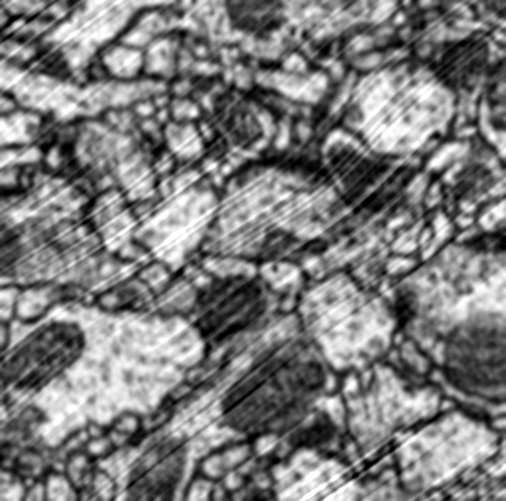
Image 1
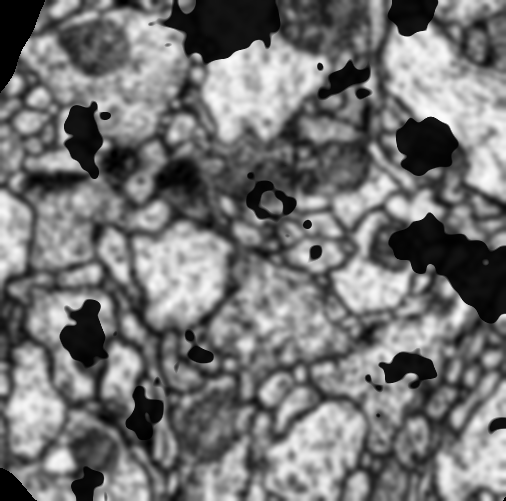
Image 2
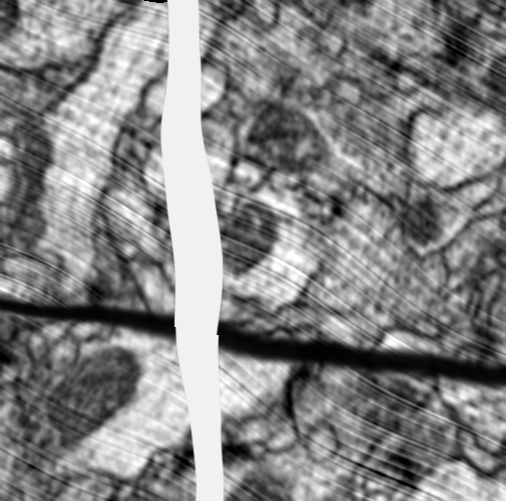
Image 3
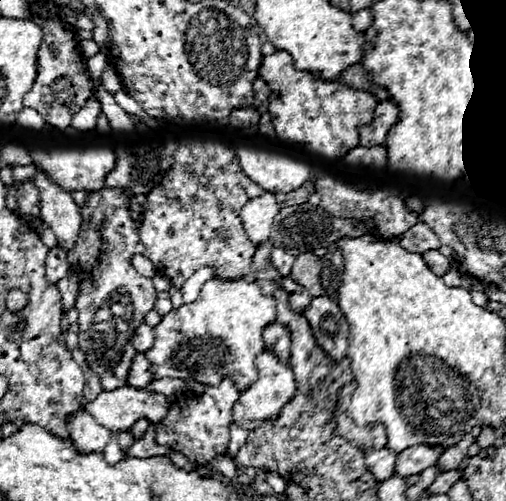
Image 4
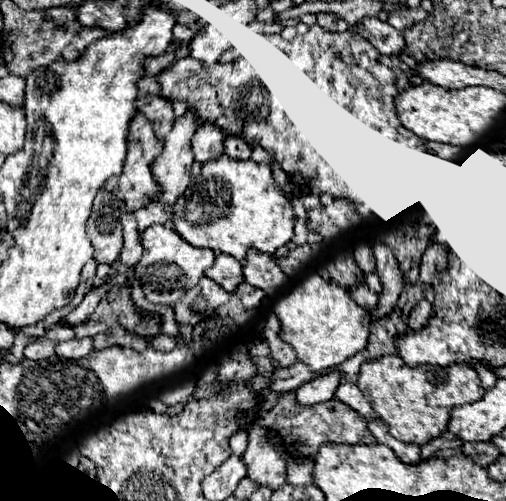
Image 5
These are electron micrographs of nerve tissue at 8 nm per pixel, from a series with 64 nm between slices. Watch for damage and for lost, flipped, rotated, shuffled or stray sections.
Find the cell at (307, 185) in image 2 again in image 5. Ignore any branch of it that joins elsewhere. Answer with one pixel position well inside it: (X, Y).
(201, 301)

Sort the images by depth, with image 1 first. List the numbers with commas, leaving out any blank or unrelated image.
1, 4, 3, 5, 2

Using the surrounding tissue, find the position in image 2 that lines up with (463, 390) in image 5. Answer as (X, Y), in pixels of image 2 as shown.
(66, 375)

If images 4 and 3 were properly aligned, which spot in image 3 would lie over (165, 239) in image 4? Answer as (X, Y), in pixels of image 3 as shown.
(362, 220)

